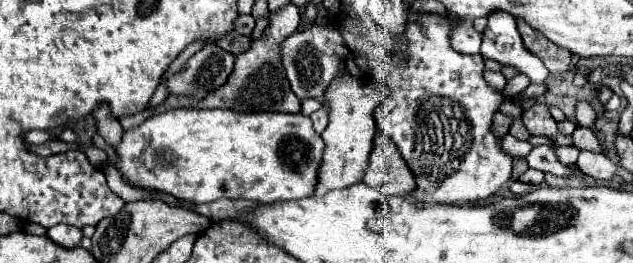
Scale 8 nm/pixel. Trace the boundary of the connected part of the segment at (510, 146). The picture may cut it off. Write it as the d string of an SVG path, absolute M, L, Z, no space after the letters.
M507 134L501 142L503 142L503 150L505 150L507 154L511 154L511 156L519 156L519 158L525 158L525 156L529 154L529 150L533 148L529 142L521 142L521 140L513 138L511 134Z

